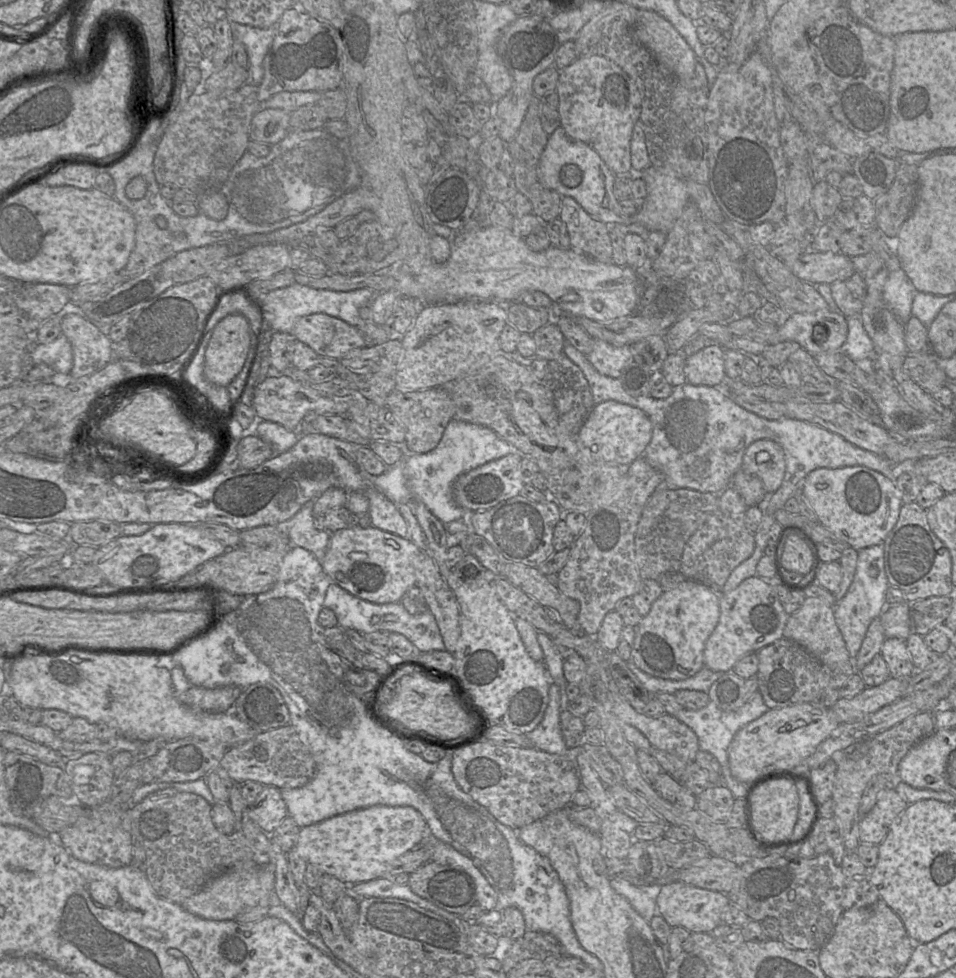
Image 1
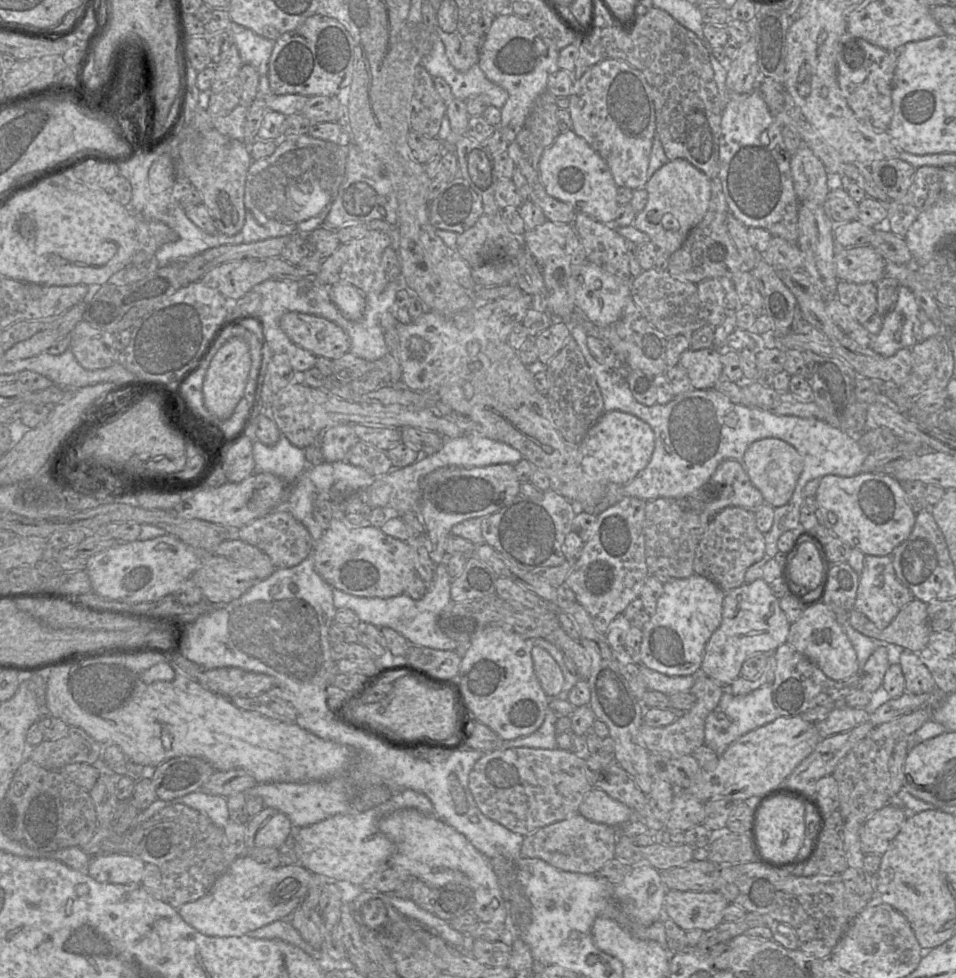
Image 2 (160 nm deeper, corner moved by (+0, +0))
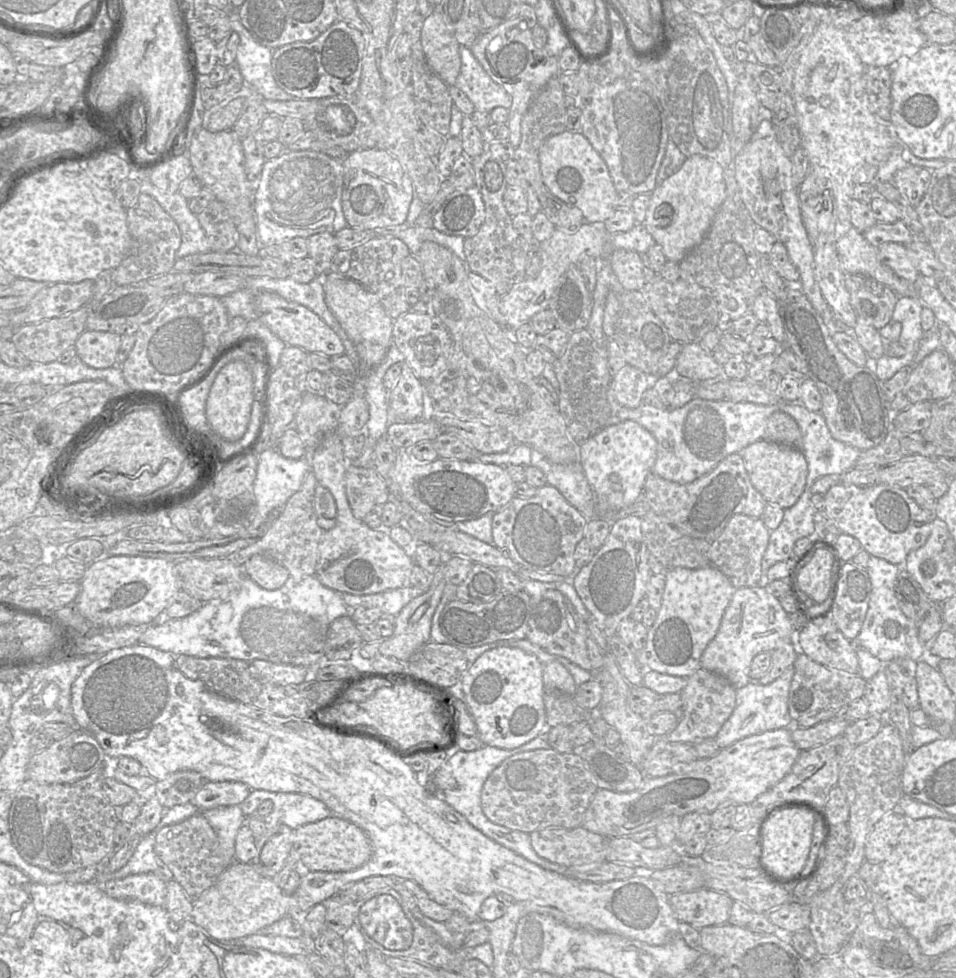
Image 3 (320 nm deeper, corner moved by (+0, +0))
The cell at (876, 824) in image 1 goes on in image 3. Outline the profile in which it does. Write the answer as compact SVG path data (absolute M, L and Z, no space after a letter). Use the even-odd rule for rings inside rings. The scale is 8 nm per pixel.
M892 811L879 820L866 839L865 860L883 863L896 847L908 822L900 811Z

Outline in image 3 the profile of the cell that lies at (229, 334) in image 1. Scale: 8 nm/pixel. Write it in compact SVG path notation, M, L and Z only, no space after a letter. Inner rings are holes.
M233 361L218 372L206 400L206 418L214 431L228 442L240 440L248 429L254 402L252 373L243 361Z

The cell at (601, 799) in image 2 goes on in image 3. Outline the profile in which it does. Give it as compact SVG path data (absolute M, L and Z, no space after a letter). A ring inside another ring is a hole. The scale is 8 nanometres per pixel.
M780 728L743 738L727 748L720 749L713 757L698 759L679 773L663 777L646 777L642 784L630 792L614 792L598 789L583 816L581 826L604 837L629 837L655 827L668 816L683 817L692 812L712 813L724 804L748 805L758 796L776 785L791 770L800 750L791 738L790 728Z

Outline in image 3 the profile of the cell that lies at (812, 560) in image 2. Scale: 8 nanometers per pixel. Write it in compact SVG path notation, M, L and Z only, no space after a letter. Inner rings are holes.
M818 549L796 574L798 589L820 604L830 598L835 571L835 557L826 549Z

